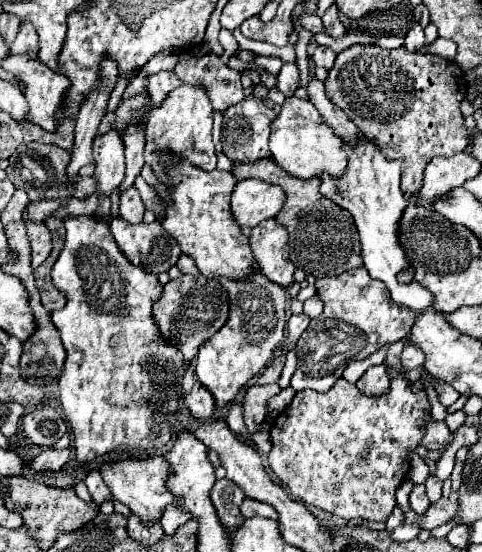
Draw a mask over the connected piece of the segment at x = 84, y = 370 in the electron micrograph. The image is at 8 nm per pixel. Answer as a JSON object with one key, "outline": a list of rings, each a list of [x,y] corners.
{"outline":[[[94,216],[66,218],[66,246],[52,268],[52,280],[68,298],[62,310],[50,314],[52,324],[60,332],[66,362],[60,374],[60,402],[74,434],[76,464],[84,466],[90,460],[112,452],[162,452],[174,438],[172,420],[184,400],[182,376],[190,362],[170,344],[154,324],[152,304],[162,296],[162,286],[154,274],[128,262],[118,250],[110,226]]]}

